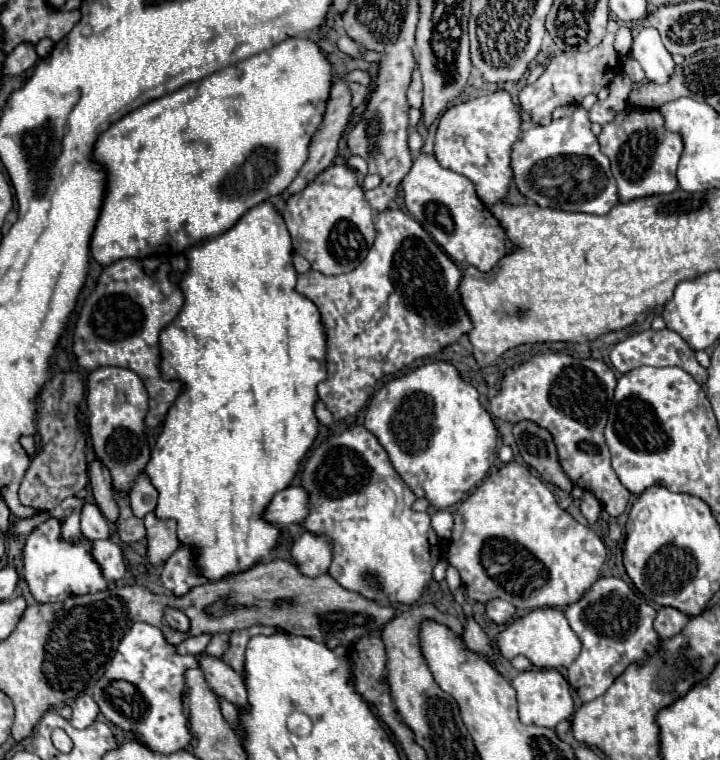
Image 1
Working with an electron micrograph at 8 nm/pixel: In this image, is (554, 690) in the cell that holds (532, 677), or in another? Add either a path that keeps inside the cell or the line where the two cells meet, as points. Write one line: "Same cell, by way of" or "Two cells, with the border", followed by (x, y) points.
Same cell, by way of (535, 683)

